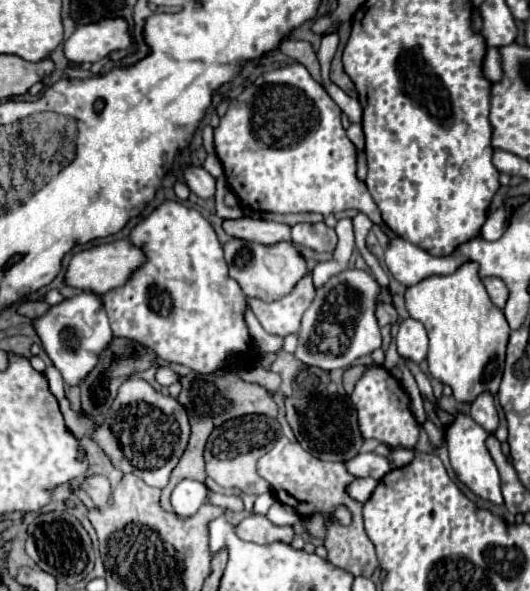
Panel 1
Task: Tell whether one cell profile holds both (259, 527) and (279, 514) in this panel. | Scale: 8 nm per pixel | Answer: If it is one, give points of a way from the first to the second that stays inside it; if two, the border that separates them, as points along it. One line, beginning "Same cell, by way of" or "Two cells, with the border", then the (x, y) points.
Two cells, with the border (266, 515), (268, 517), (268, 520), (276, 524), (276, 526), (292, 527)

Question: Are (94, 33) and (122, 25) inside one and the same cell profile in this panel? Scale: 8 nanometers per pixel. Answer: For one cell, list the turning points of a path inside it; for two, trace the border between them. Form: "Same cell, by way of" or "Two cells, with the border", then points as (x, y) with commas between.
Same cell, by way of (108, 31)

